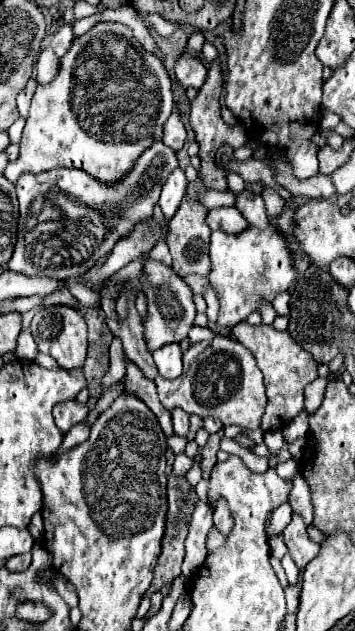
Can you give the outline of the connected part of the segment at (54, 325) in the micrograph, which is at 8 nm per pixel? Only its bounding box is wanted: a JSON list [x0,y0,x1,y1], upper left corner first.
[32,305,86,371]

